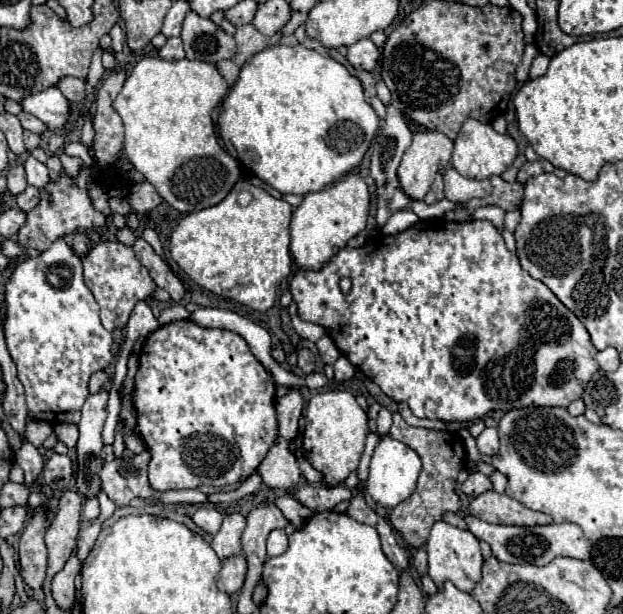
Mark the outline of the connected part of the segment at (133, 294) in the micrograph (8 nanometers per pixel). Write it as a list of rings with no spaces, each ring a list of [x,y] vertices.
[[[118,241],[98,243],[88,251],[82,263],[84,263],[84,281],[92,291],[96,303],[100,305],[100,319],[108,331],[124,329],[134,305],[138,301],[148,301],[156,291],[154,279],[150,279],[146,267],[142,267],[142,263],[136,259],[132,247],[122,245]]]

